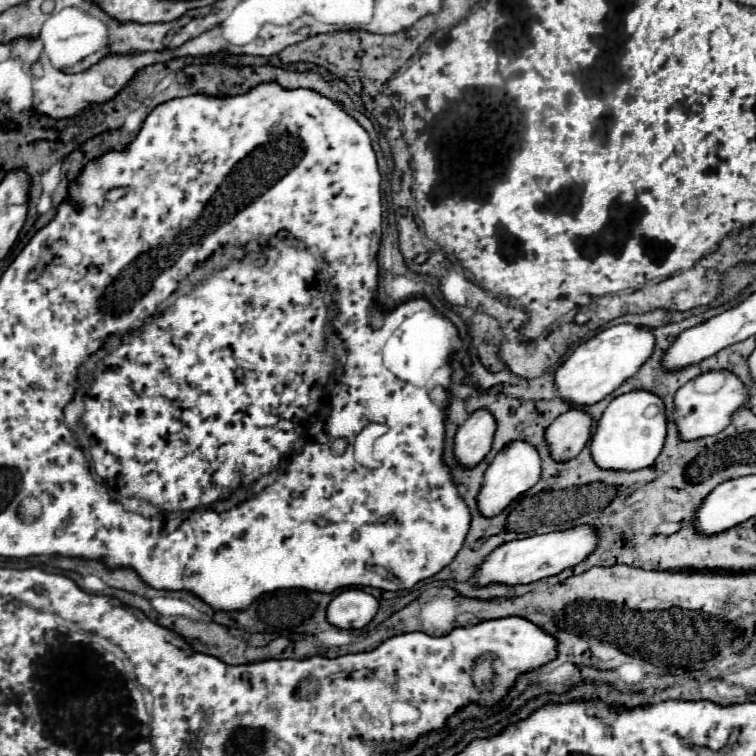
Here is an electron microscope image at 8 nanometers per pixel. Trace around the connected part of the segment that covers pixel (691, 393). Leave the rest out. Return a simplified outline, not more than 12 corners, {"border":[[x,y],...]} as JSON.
{"border":[[710,370],[676,396],[678,432],[722,432],[750,400],[730,370]]}

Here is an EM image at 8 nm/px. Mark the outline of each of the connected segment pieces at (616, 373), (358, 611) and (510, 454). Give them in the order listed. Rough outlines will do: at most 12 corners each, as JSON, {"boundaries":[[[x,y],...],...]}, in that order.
{"boundaries":[[[616,324],[556,368],[558,396],[600,402],[652,356],[648,326]],[[362,588],[342,590],[328,606],[328,622],[364,628],[380,602]],[[510,442],[484,474],[478,506],[500,514],[540,480],[536,446]]]}

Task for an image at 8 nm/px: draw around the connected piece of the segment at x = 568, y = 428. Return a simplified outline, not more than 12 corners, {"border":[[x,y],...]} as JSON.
{"border":[[570,408],[546,430],[554,460],[580,454],[592,436],[592,416]]}

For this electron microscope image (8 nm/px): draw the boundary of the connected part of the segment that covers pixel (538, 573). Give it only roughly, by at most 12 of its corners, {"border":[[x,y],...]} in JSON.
{"border":[[588,524],[498,546],[478,568],[486,586],[530,584],[598,548]]}

